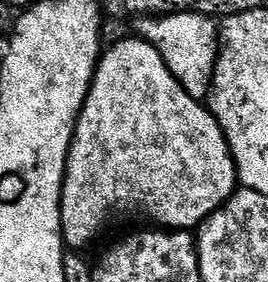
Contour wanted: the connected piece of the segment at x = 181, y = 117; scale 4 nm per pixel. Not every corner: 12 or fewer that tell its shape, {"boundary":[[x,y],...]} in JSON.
{"boundary":[[139,36],[105,49],[60,197],[195,231],[238,189],[218,120]]}

